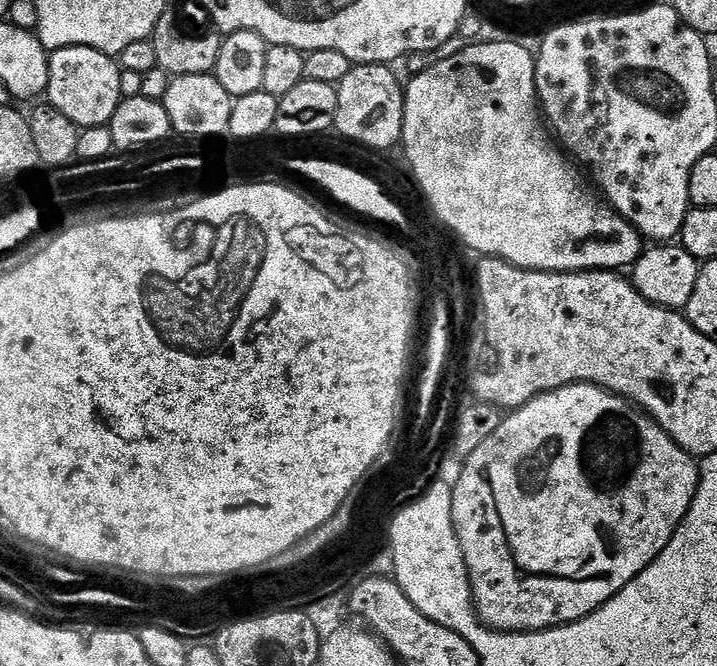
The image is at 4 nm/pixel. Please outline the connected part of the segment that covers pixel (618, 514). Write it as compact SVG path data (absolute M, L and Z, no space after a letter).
M567 384L561 388L556 388L552 392L544 392L541 396L534 397L530 403L509 411L503 417L498 430L486 438L486 442L483 442L482 446L478 447L478 450L470 454L463 461L462 466L464 466L464 469L461 470L460 477L454 480L452 489L452 521L456 527L456 537L462 546L464 564L468 567L468 577L472 583L472 600L476 604L476 612L480 615L480 622L485 628L495 628L498 632L540 632L543 628L557 628L560 624L573 624L575 620L581 620L592 612L597 612L607 600L614 598L614 594L622 591L635 576L642 574L642 570L646 566L650 566L650 562L654 562L654 558L658 554L662 554L662 550L666 550L666 542L670 542L670 538L678 530L682 518L686 518L686 514L694 502L694 494L700 485L700 464L697 463L692 455L686 450L682 450L682 446L678 446L672 441L670 434L666 434L666 430L662 430L647 414L641 412L636 405L631 404L628 400L623 400L621 396L607 392L606 389L598 387L597 384Z

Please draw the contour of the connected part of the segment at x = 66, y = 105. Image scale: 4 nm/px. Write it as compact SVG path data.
M70 46L55 49L48 57L48 65L50 66L50 82L46 93L47 103L62 110L62 114L66 114L66 118L70 118L70 122L80 125L81 129L107 125L111 121L114 110L120 105L122 99L120 94L122 69L113 57L86 46Z

